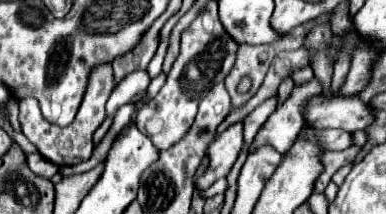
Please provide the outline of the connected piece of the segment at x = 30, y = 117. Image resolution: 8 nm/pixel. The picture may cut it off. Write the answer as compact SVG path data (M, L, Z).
M111 62L97 64L89 74L87 90L83 94L83 102L79 106L79 112L77 112L75 120L65 128L55 126L49 120L45 120L35 98L23 98L19 102L19 124L21 124L23 134L29 138L29 142L33 142L37 146L37 150L43 158L47 158L49 162L53 162L57 166L73 166L73 164L89 160L91 152L93 152L93 140L91 138L93 138L93 132L105 120L105 102L113 90L113 86L115 86L115 78L113 78Z

